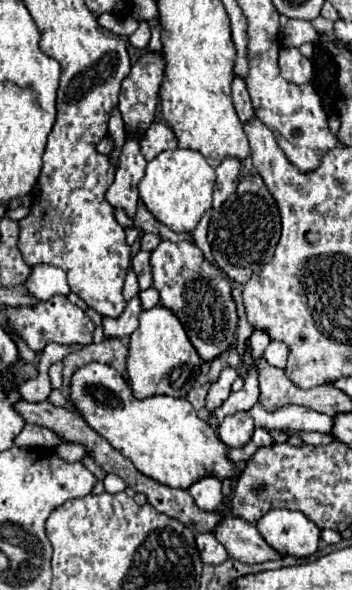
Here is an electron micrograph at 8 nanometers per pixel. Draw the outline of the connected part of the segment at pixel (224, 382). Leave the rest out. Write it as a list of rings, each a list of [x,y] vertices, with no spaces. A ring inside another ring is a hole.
[[[226,367],[222,371],[220,379],[210,385],[210,391],[208,391],[208,397],[206,397],[206,409],[208,411],[214,411],[218,405],[222,405],[222,401],[230,395],[230,385],[236,377],[238,377],[238,371],[232,369],[232,367]]]

